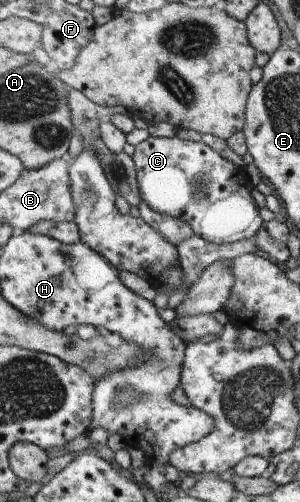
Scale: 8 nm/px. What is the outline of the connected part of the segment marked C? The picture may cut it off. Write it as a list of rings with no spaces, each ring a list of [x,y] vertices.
[[[152,137],[140,142],[132,161],[137,169],[141,200],[159,214],[187,223],[197,236],[215,244],[238,243],[254,238],[264,226],[250,190],[240,182],[242,170],[204,142],[174,137]]]

